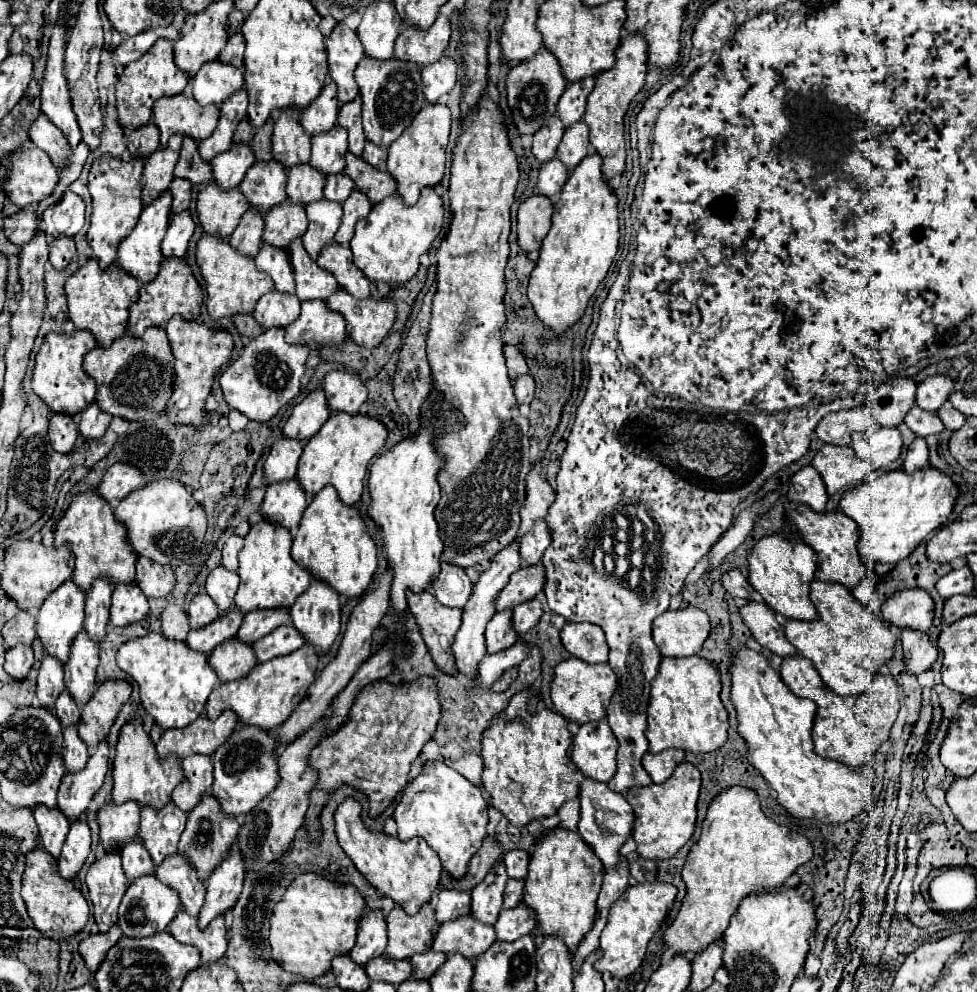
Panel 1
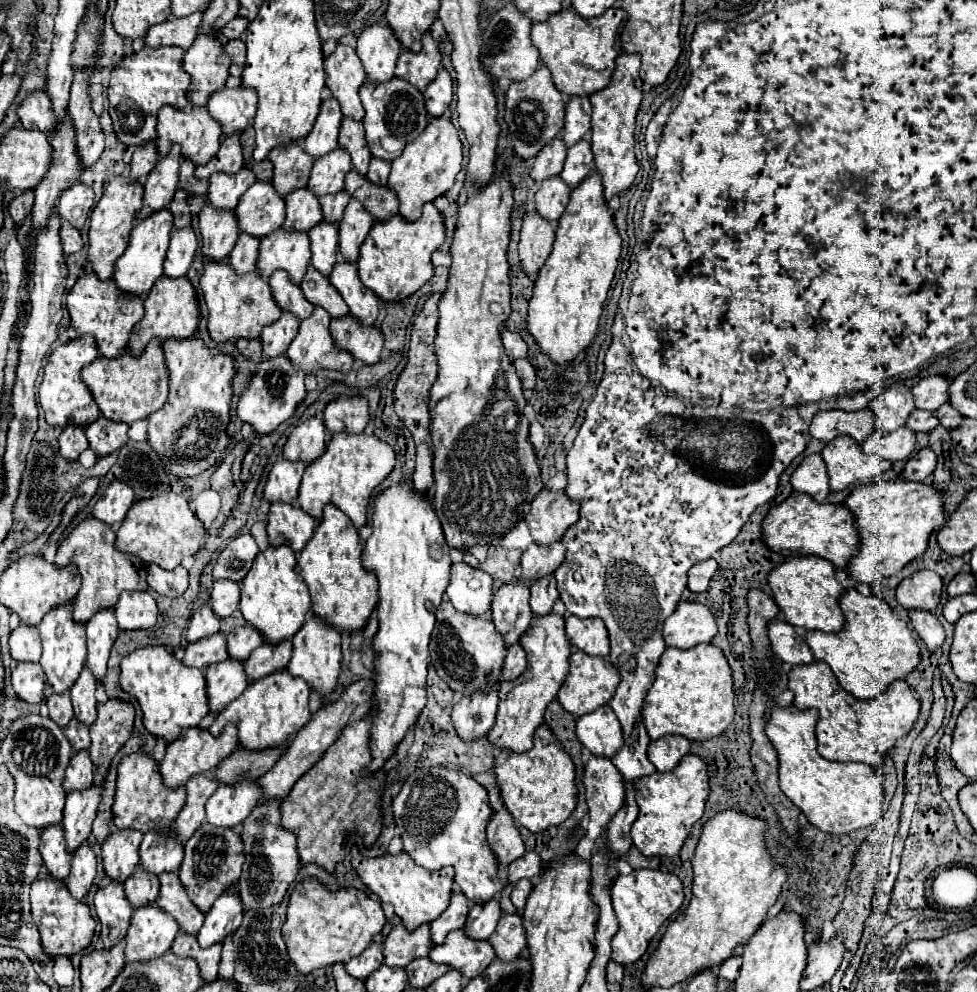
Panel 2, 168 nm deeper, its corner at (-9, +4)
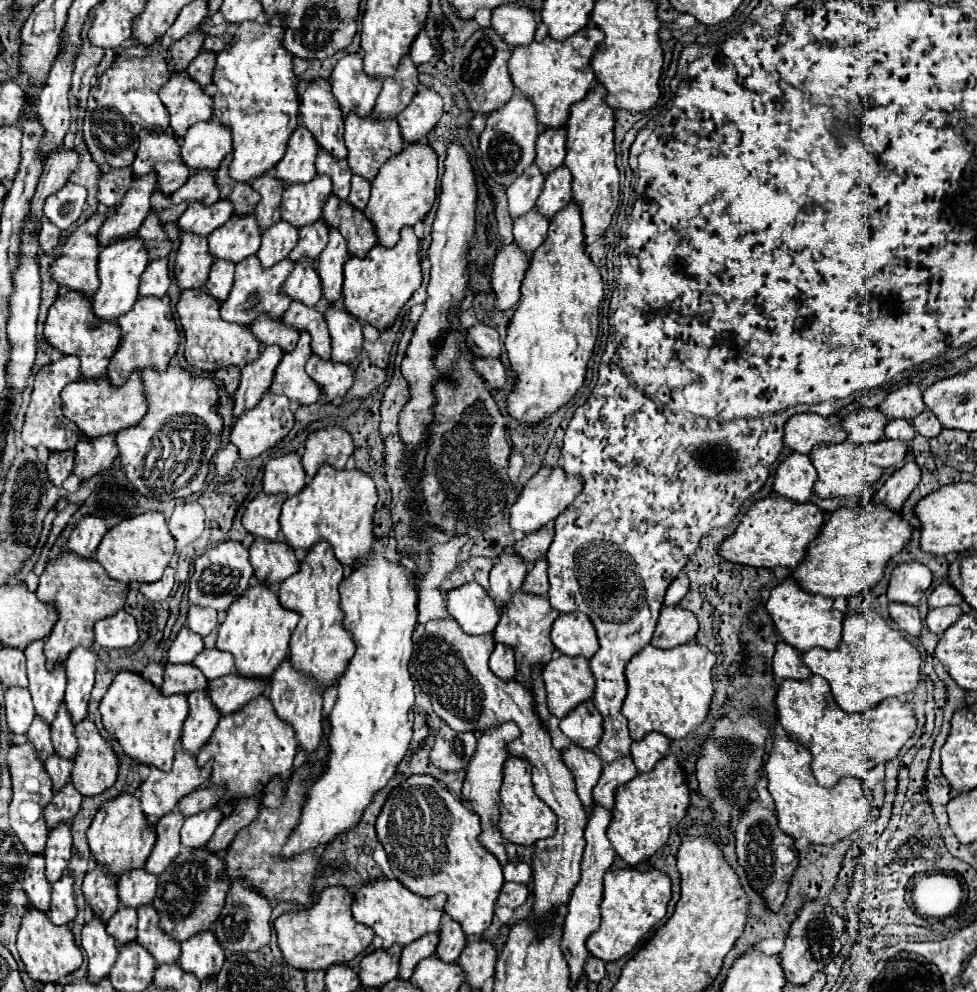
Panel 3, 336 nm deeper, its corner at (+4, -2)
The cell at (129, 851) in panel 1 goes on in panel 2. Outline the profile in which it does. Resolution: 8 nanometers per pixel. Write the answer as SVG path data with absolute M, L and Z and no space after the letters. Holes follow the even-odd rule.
M137 867L137 871L125 881L125 897L135 909L153 903L157 891L159 891L159 879L155 875L149 875L141 867Z

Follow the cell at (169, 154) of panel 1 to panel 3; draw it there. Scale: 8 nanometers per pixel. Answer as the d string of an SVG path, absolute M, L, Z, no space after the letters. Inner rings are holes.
M148 173L144 177L134 179L132 187L126 191L122 203L116 207L116 213L108 217L104 227L100 229L100 243L110 245L112 241L134 235L146 215L152 211L150 197L156 189L156 175Z

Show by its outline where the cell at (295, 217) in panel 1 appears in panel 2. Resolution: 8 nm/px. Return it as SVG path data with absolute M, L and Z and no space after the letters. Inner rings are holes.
M277 229L273 235L267 235L259 243L257 275L261 273L261 277L271 277L277 269L285 269L289 281L301 283L309 259L311 249L309 249L309 237L305 233Z

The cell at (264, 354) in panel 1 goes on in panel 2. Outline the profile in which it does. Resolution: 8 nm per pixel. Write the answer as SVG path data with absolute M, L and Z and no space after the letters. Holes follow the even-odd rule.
M285 355L275 359L263 359L259 363L259 373L249 379L249 385L239 399L239 405L237 405L239 419L243 423L249 423L259 435L273 433L283 421L293 417L295 409L305 399L307 391L305 391L303 379L305 375L301 375L301 371L297 371Z

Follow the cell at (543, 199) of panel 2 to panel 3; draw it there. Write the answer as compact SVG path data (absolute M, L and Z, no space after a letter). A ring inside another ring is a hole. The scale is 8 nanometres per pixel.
M534 207L522 217L514 219L514 241L526 251L532 253L542 245L548 231L548 219Z

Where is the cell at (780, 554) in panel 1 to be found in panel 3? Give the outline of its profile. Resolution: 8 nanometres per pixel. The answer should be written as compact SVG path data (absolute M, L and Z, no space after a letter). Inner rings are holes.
M786 579L780 585L776 585L766 601L766 609L774 621L776 631L780 637L798 649L800 653L812 649L812 647L822 647L822 649L836 649L842 641L842 619L844 613L834 609L834 601L824 595L808 593L804 591L794 579Z

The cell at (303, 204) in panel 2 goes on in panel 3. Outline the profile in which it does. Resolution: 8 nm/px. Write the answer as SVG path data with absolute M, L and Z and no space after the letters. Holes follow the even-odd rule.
M280 219L278 223L264 229L262 245L256 255L264 267L270 267L276 261L282 261L284 257L288 257L290 251L296 247L296 241L298 241L298 227Z

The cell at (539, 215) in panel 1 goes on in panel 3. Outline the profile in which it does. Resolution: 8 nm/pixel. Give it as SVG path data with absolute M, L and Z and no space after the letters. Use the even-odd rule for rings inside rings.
M516 243L502 247L492 269L492 287L498 309L512 309L520 299L520 285L530 265L530 257Z

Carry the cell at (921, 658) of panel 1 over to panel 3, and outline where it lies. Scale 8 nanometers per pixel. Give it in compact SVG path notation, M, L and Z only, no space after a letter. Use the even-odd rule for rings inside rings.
M890 603L888 609L890 609L890 617L898 623L898 627L902 631L906 631L912 637L918 637L920 635L922 619L920 619L920 613L918 613L916 607L900 605L900 603Z

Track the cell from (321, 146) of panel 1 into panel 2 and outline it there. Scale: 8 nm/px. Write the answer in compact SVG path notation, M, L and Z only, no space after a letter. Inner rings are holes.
M333 149L329 155L319 157L311 169L309 175L309 189L317 197L329 195L329 193L339 193L343 189L343 179L351 171L349 155L343 149Z

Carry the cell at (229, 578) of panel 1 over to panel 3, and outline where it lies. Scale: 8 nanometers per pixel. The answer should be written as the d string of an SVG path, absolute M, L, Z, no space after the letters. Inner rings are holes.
M190 605L188 609L188 627L196 631L198 635L206 637L210 631L218 627L218 611L210 607L200 607L200 605Z

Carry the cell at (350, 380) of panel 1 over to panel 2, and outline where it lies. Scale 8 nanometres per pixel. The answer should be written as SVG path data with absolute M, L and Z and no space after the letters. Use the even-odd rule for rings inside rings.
M353 397L353 399L337 399L335 403L329 403L325 413L323 413L323 423L329 435L335 433L363 433L367 423L369 423L369 405L367 399L363 397Z

